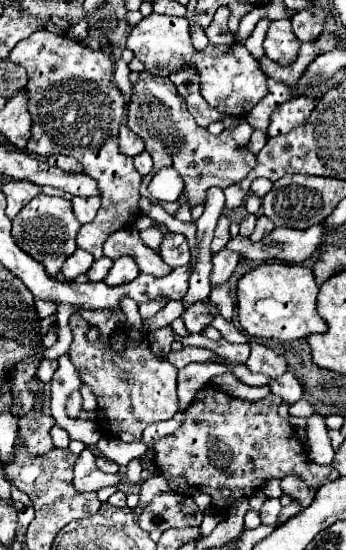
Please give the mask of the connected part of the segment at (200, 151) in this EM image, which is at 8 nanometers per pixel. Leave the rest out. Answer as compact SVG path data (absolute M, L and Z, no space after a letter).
M143 71L139 75L139 81L133 85L127 127L143 139L145 151L153 157L153 170L142 177L139 192L152 203L160 204L169 215L177 213L179 203L156 201L147 189L153 175L161 167L173 167L181 173L181 177L185 179L185 199L189 207L195 207L205 203L207 189L225 189L233 183L239 183L257 165L255 153L249 151L249 137L253 133L253 127L247 121L241 121L237 127L225 129L219 137L215 137L207 129L197 127L195 119L185 111L185 101L181 99L181 95L177 95L177 89L169 79L153 77L147 71Z

